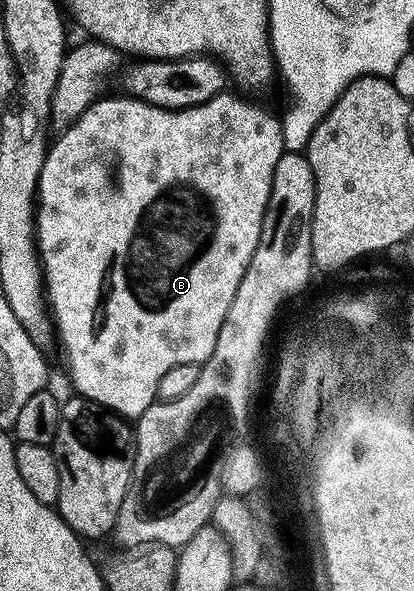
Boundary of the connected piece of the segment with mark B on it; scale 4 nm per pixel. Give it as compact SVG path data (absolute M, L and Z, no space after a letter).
M233 91L221 92L216 98L204 102L200 106L191 108L181 108L173 112L167 108L157 108L143 100L135 100L132 96L117 94L118 96L107 95L99 98L90 105L84 114L71 126L61 133L58 141L49 145L46 153L46 161L40 170L38 179L38 194L36 197L36 243L38 255L44 265L44 291L48 297L48 307L52 313L52 323L56 329L57 339L62 340L62 348L66 351L66 360L70 363L70 380L74 383L74 388L82 396L87 396L90 400L95 400L98 404L103 404L106 408L118 412L122 418L137 418L148 410L158 400L158 387L160 378L172 370L172 366L184 366L185 364L205 364L206 360L214 353L216 338L220 334L220 326L224 326L224 314L228 314L228 306L232 306L232 298L236 298L236 286L240 286L240 278L244 278L244 270L256 250L256 242L260 242L260 230L264 222L264 214L268 206L268 198L272 194L272 174L276 170L276 162L280 162L284 151L282 146L282 121L277 115L273 116L270 112L265 112L258 104L249 104L242 96L233 96Z

